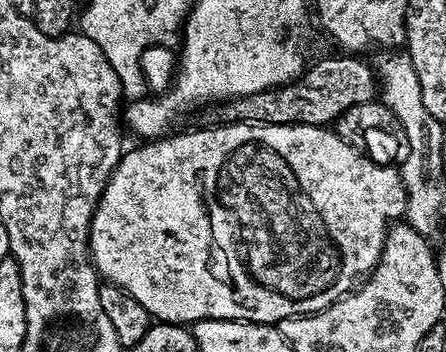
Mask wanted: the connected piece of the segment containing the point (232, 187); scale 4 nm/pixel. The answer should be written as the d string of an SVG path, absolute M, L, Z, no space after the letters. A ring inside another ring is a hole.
M236 122L233 124L219 124L215 128L199 128L196 132L183 132L172 134L166 138L152 140L150 142L140 143L140 148L128 147L120 156L117 166L111 171L109 182L97 202L97 210L91 219L91 229L87 235L87 246L91 249L91 263L95 265L95 271L108 285L125 290L156 321L165 324L181 324L184 326L194 325L197 320L247 320L250 324L273 324L278 325L279 321L289 318L290 316L307 316L310 312L320 312L329 307L333 302L337 302L341 297L352 291L366 277L376 264L379 263L383 247L387 241L389 229L396 222L404 219L407 210L407 191L403 185L403 180L399 176L398 167L390 164L378 164L373 162L371 157L365 152L354 148L349 142L345 142L339 133L327 126L317 124L248 124L246 122Z

